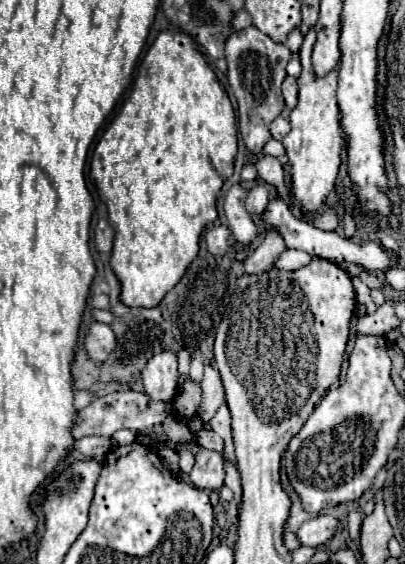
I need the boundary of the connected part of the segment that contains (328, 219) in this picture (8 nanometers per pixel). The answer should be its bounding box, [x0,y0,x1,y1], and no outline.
[307,210,337,230]

